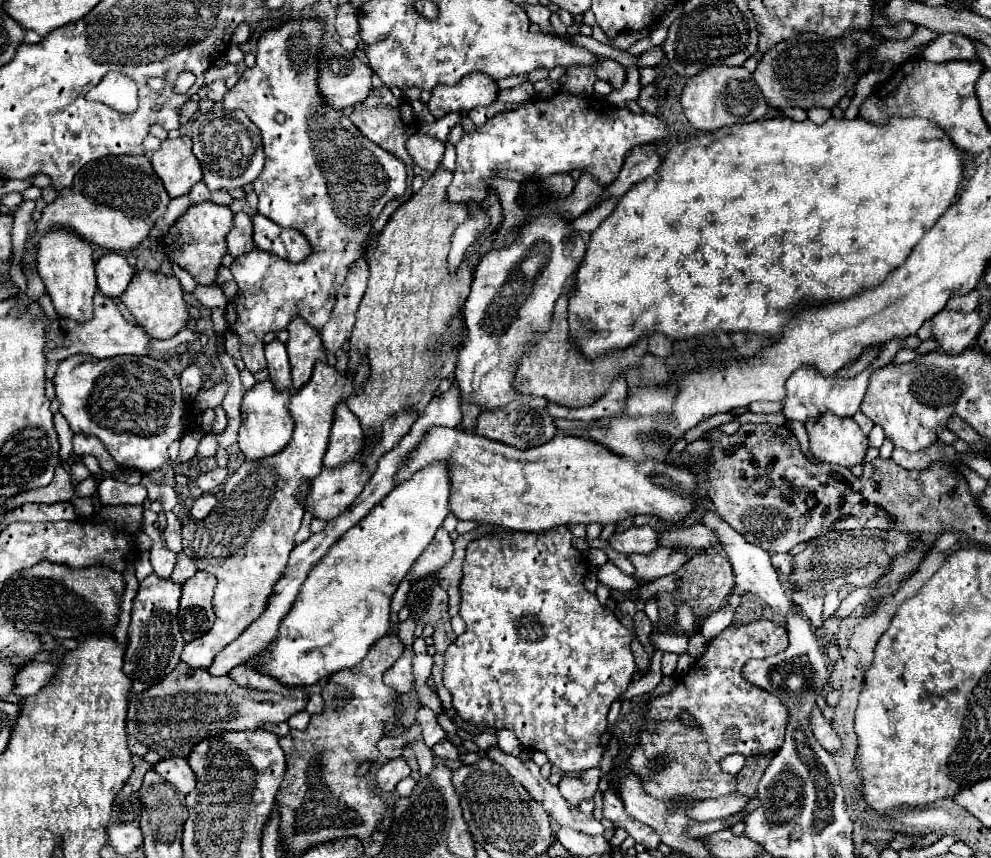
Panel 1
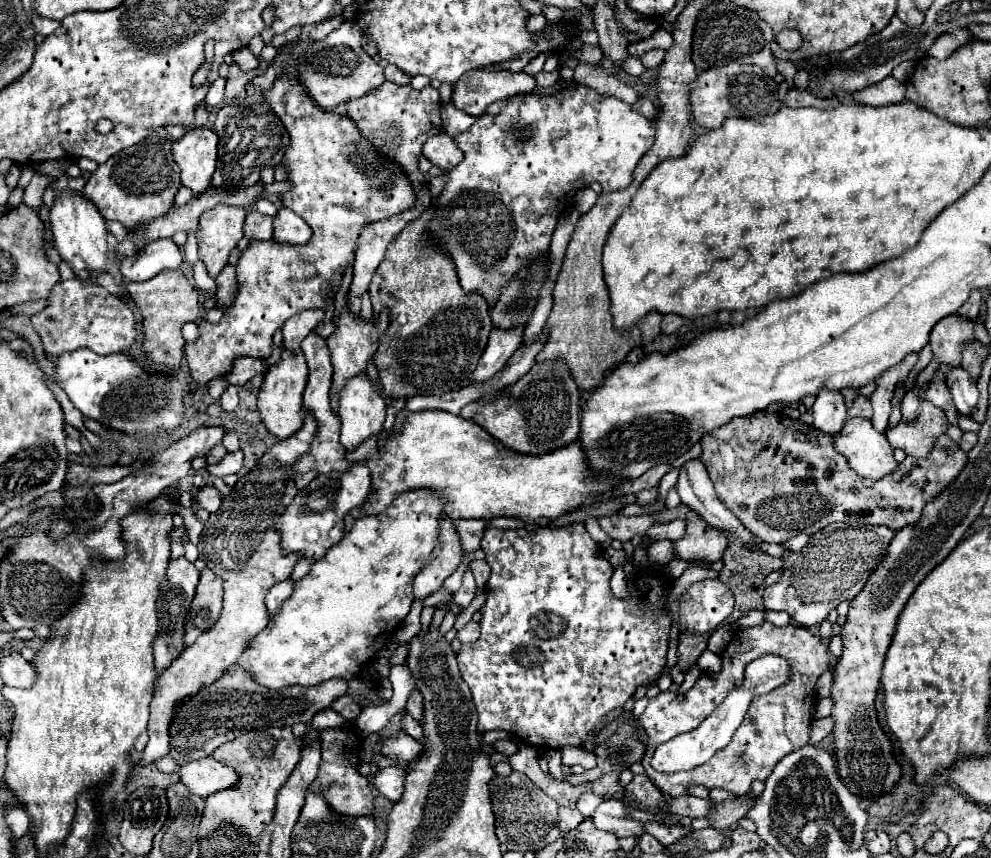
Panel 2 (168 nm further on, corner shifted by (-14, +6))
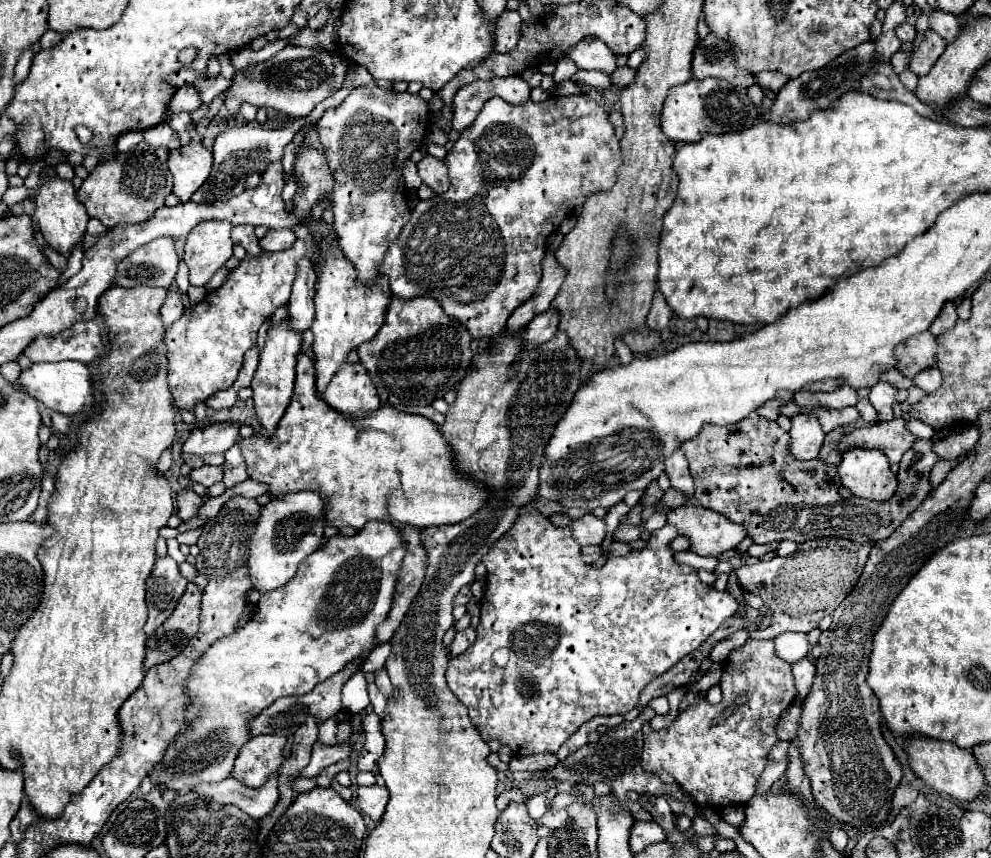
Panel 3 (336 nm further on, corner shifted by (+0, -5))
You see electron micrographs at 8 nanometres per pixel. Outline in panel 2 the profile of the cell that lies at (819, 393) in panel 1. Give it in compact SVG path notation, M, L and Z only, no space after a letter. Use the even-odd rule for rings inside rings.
M820 390L812 406L814 426L826 434L836 434L846 422L846 402L838 390Z

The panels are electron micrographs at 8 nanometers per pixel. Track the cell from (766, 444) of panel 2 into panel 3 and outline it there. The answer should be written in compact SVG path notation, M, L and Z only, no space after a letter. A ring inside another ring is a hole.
M750 413L750 417L738 421L738 427L714 427L704 425L702 433L698 437L684 441L680 447L686 453L686 459L690 463L690 473L694 479L694 499L708 509L714 509L722 515L726 515L730 521L744 523L748 529L748 537L754 539L754 543L774 543L774 541L796 541L804 543L808 539L820 539L820 537L842 537L852 541L864 541L864 543L876 543L880 539L890 537L902 521L928 497L930 493L930 471L932 465L938 461L938 455L932 451L932 441L918 439L912 449L902 457L900 471L898 471L898 493L888 501L868 501L860 497L844 499L840 495L840 477L834 465L828 465L820 459L812 461L796 461L788 455L788 441L790 435L780 429L776 421L768 421L766 417L760 417L758 413Z

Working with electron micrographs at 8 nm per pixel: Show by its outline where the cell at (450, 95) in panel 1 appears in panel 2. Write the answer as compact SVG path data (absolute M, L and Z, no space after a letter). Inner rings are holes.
M472 70L456 82L452 104L470 116L480 116L488 104L514 94L528 94L534 86L534 76L524 72Z

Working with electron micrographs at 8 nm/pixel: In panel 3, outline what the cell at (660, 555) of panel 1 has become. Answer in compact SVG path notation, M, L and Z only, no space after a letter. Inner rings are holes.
M684 505L684 507L678 507L678 509L672 509L668 513L668 523L674 525L678 529L680 535L688 537L690 539L690 549L698 555L720 555L722 551L730 551L730 549L736 549L738 543L742 539L746 539L746 527L742 525L736 525L734 521L730 521L728 517L722 517L720 513L714 513L712 509L706 509L706 507L700 507L700 505Z

